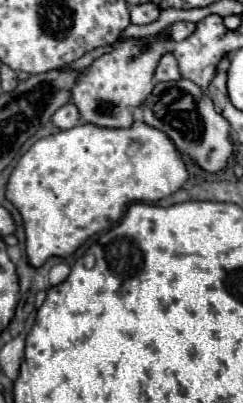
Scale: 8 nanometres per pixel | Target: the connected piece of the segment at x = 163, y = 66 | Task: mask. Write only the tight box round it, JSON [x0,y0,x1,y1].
[153,54,181,82]

